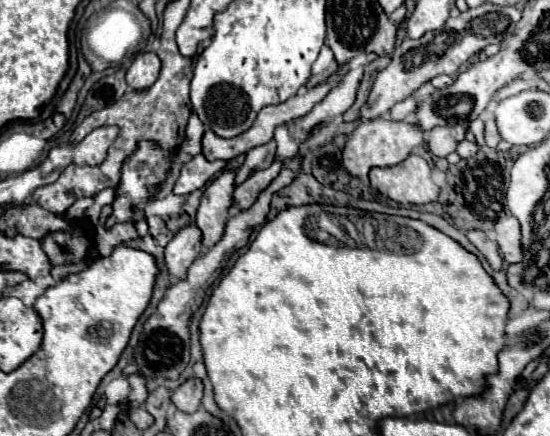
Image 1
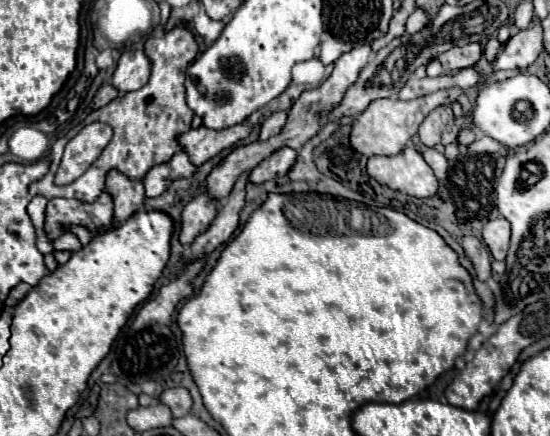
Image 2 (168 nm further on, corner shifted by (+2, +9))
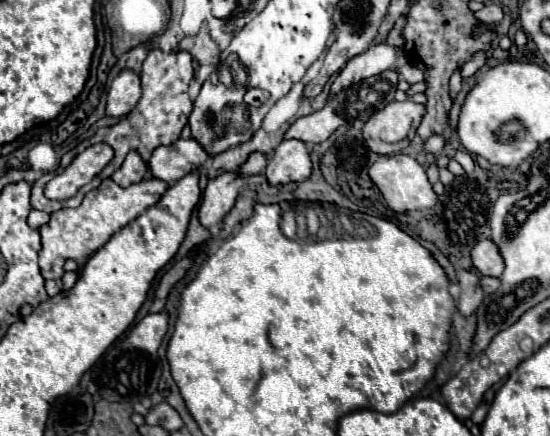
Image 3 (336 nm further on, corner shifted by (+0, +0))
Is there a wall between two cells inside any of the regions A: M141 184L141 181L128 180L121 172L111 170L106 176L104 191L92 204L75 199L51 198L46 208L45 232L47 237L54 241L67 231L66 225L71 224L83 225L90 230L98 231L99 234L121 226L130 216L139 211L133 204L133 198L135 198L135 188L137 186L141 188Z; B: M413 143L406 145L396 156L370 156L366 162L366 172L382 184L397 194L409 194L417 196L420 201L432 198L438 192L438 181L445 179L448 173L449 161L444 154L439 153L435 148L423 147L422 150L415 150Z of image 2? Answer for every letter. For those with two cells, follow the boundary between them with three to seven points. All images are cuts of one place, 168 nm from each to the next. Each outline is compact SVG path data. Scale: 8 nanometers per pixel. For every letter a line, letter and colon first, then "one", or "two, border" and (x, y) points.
A: two, border (103, 191), (108, 194), (113, 206), (109, 229)
B: two, border (421, 150), (424, 161), (439, 179)

